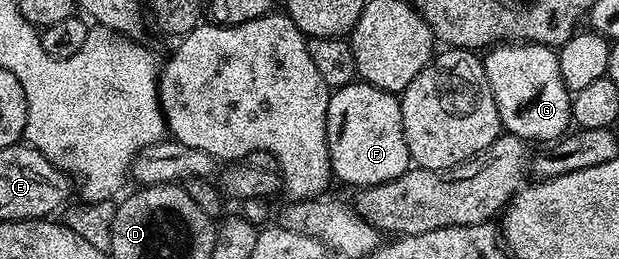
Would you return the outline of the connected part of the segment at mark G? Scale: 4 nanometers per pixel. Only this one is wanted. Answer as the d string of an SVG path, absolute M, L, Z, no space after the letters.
M504 42L494 45L482 57L482 62L499 111L499 121L510 135L520 136L528 142L555 142L572 127L572 93L561 78L556 49L545 44Z

